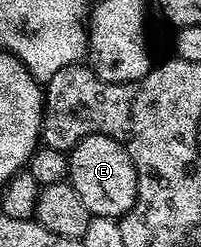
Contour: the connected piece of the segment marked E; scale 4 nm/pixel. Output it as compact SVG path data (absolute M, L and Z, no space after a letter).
M89 135L69 151L67 175L71 186L81 195L81 203L97 217L120 218L135 206L139 198L139 176L129 151L109 135Z

